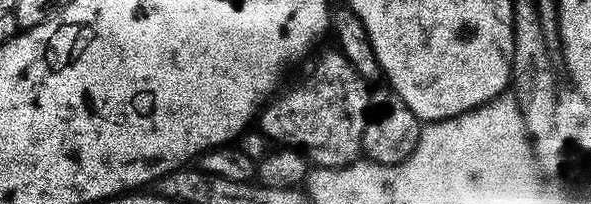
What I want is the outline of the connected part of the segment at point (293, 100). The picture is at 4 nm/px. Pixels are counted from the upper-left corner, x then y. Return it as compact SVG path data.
M332 51L323 53L314 62L313 76L274 95L259 112L260 131L274 145L296 148L318 168L342 168L362 159L363 130L371 111L370 85L341 51Z

